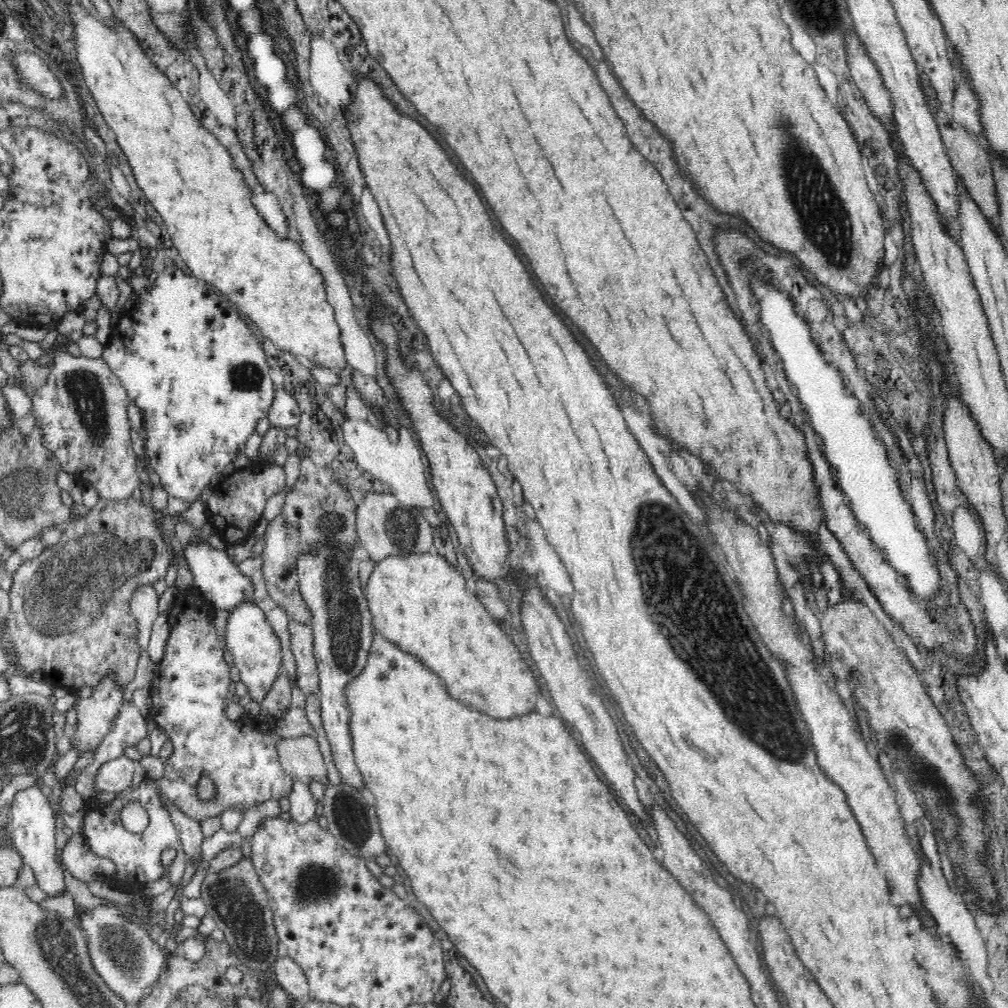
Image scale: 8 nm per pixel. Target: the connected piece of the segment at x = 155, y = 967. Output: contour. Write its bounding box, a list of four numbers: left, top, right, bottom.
[80,906,167,1004]

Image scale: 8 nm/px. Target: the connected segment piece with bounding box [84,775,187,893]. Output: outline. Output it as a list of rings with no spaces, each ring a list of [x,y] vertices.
[[[147,775],[139,788],[128,791],[121,801],[121,803],[140,803],[149,815],[148,827],[139,834],[128,832],[128,830],[124,829],[120,819],[121,812],[119,808],[96,810],[96,808],[92,808],[92,800],[86,802],[86,810],[88,810],[86,820],[84,820],[86,846],[89,848],[90,853],[94,852],[96,856],[108,858],[116,866],[114,876],[106,879],[106,882],[113,888],[141,893],[144,884],[148,885],[148,883],[154,882],[161,876],[163,872],[160,862],[162,852],[172,848],[176,850],[176,858],[168,866],[167,878],[173,884],[178,884],[182,880],[187,863],[184,847],[182,847],[180,836],[172,821],[171,812],[167,810],[167,806],[163,804],[163,800],[159,796],[158,782],[150,777],[150,775]]]

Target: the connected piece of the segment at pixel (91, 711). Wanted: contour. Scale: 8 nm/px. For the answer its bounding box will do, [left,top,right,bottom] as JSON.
[71,671,123,753]

